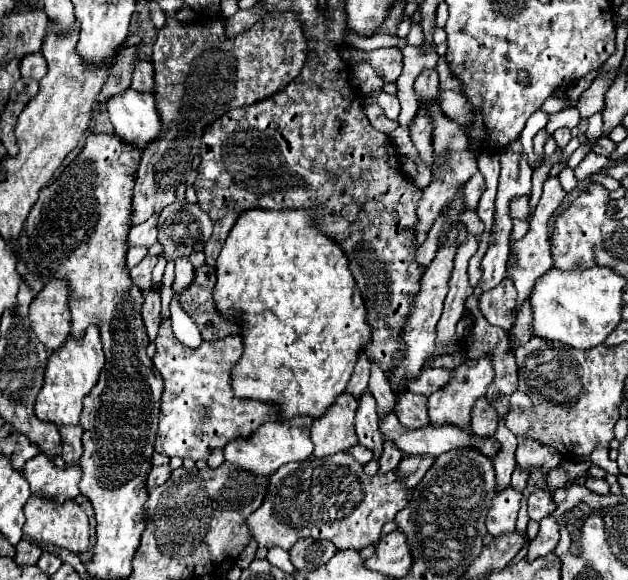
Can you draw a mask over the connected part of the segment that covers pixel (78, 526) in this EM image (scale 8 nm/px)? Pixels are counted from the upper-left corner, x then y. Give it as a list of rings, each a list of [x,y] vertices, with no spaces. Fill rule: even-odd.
[[[29,497],[29,501],[25,503],[25,527],[23,533],[27,537],[31,537],[31,543],[39,545],[55,545],[55,547],[63,547],[71,553],[83,553],[89,547],[89,519],[85,515],[85,511],[75,503],[75,501],[65,501],[63,505],[55,503],[55,501],[47,501],[41,497]]]

